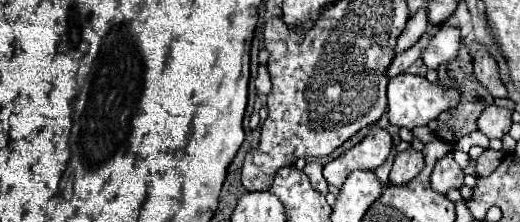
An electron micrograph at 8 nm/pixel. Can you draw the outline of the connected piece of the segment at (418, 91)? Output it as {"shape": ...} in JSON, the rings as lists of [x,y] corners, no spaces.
{"shape":[[[403,73],[403,75],[397,75],[397,77],[389,79],[387,99],[389,99],[387,117],[389,117],[391,125],[413,129],[413,127],[419,127],[419,125],[427,125],[429,121],[437,119],[443,111],[449,111],[449,109],[457,107],[461,95],[459,95],[459,91],[455,91],[455,87],[445,89],[441,83],[429,83],[421,75],[413,75],[413,73],[405,75]]]}

